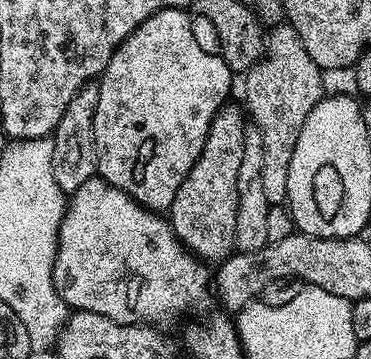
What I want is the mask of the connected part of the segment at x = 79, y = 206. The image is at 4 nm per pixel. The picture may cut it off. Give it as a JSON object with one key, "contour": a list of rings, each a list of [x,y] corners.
{"contour":[[[96,175],[91,177],[85,183],[81,183],[81,187],[73,194],[70,194],[69,200],[65,205],[63,222],[59,228],[59,246],[55,252],[55,262],[53,263],[53,283],[57,287],[57,295],[61,295],[61,299],[72,310],[84,309],[85,311],[93,311],[97,315],[105,315],[105,319],[113,319],[122,325],[154,325],[158,326],[159,321],[167,321],[174,313],[183,313],[187,309],[187,305],[191,305],[194,301],[199,301],[207,293],[207,284],[210,286],[213,281],[212,274],[207,274],[208,266],[200,261],[195,254],[191,253],[179,243],[177,235],[171,229],[170,220],[166,216],[160,215],[158,212],[139,205],[125,191],[121,191],[117,187],[113,187],[110,183],[103,180],[102,177]]]}

